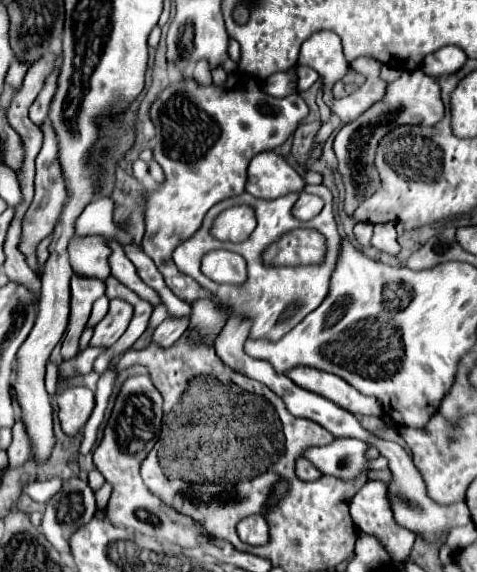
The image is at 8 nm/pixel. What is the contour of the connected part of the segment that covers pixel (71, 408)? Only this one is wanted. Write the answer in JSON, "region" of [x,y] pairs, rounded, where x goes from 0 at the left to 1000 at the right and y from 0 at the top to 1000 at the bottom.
{"region":[[[178,677],[143,678],[115,694],[115,708],[132,757],[157,764],[174,753],[182,733],[191,729],[191,719],[199,712],[199,691]]]}

